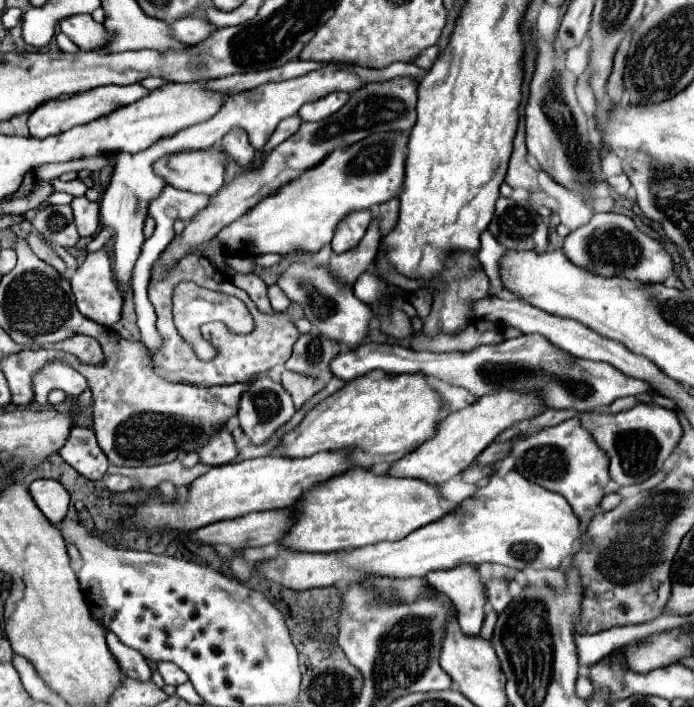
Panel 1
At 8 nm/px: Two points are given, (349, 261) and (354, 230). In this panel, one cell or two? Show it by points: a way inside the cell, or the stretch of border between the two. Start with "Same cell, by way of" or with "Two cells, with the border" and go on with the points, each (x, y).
Two cells, with the border (334, 253), (343, 254), (358, 246), (375, 215)

